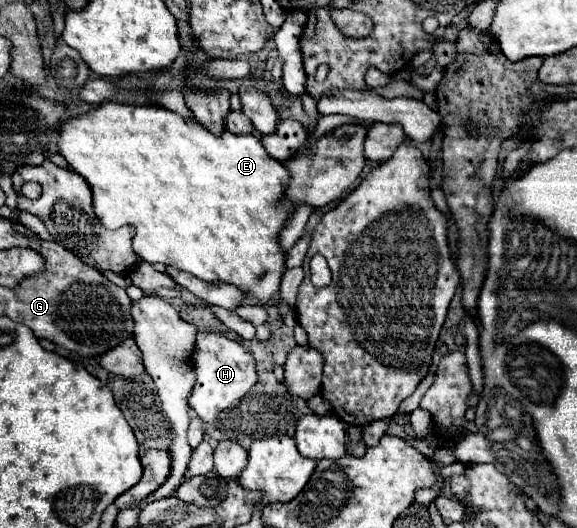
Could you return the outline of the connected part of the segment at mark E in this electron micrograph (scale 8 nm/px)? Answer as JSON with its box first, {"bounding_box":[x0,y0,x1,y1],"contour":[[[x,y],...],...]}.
{"bounding_box":[57,101,293,305],"contour":[[[109,101],[109,103],[101,103],[99,107],[83,113],[75,119],[65,121],[61,125],[61,131],[59,131],[57,149],[65,157],[67,165],[89,183],[91,193],[93,193],[93,213],[99,219],[99,223],[103,227],[109,227],[109,229],[117,229],[121,225],[135,227],[133,245],[135,245],[135,253],[143,261],[147,261],[151,265],[171,265],[171,267],[177,267],[181,271],[187,271],[187,273],[191,273],[203,281],[231,283],[231,285],[239,287],[243,293],[255,297],[263,305],[269,305],[273,295],[279,291],[281,275],[285,271],[285,255],[279,247],[279,233],[293,215],[293,205],[283,199],[283,187],[285,187],[285,183],[289,183],[289,173],[285,171],[281,161],[269,159],[269,155],[265,153],[265,149],[261,147],[257,137],[233,135],[229,131],[223,131],[221,135],[213,135],[199,121],[187,119],[187,117],[177,115],[165,107],[159,107],[159,105],[123,105],[123,103],[111,103]]]}

